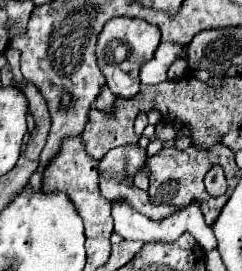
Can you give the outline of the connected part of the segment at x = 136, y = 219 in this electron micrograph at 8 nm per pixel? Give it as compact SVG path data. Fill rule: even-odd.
M114 203L112 205L112 217L114 217L114 231L122 237L122 239L132 239L132 241L144 241L144 243L170 243L170 241L176 241L182 233L190 233L198 245L204 249L204 251L210 251L216 247L216 239L214 239L214 233L210 229L210 225L206 225L204 221L204 215L200 211L200 203L190 203L188 207L182 207L178 211L174 211L172 215L164 217L164 219L148 219L144 215L140 215L138 211L134 211L130 205L126 203Z

